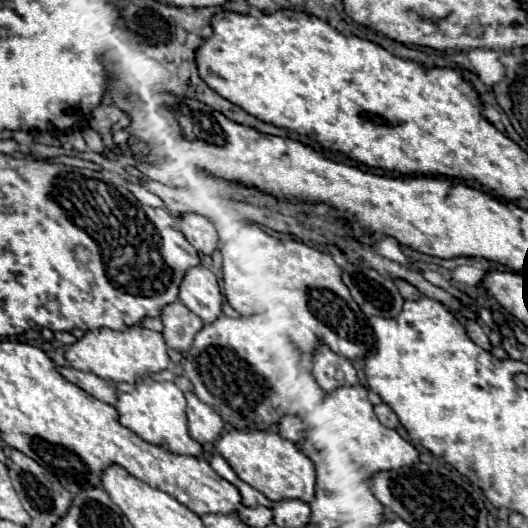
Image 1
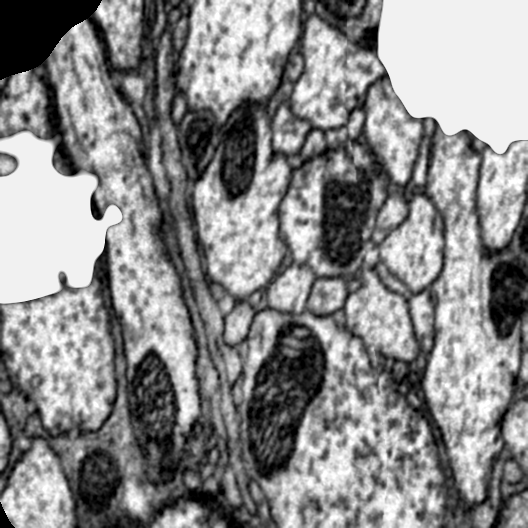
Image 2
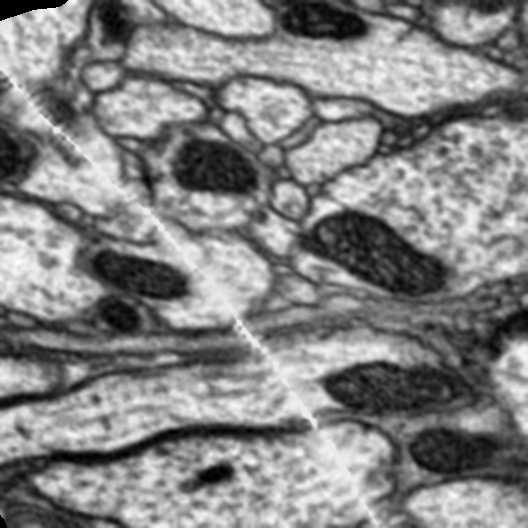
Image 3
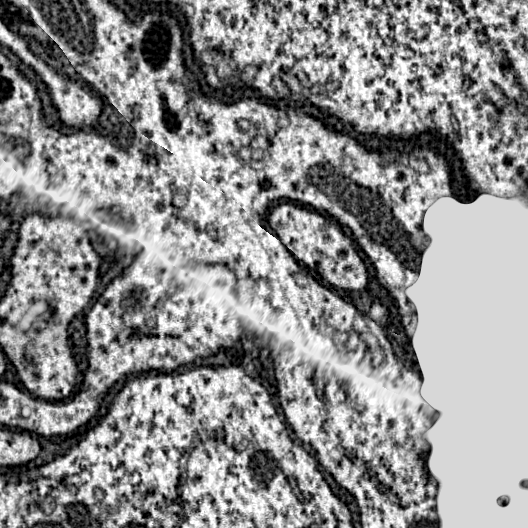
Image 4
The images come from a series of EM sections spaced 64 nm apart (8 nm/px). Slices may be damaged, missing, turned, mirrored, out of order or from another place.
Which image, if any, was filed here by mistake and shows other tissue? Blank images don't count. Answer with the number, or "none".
4

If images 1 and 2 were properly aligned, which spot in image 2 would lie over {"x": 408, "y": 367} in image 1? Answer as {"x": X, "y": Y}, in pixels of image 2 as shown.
{"x": 242, "y": 76}

